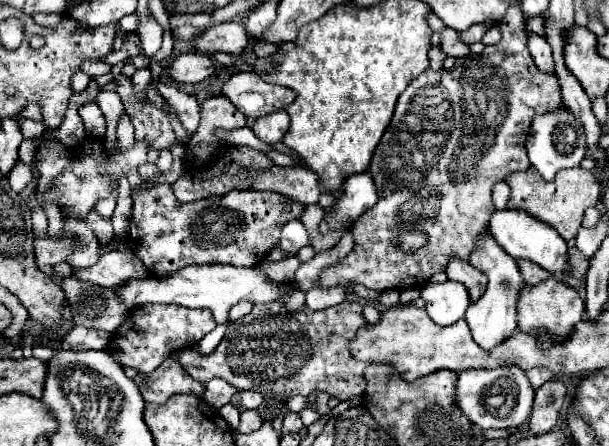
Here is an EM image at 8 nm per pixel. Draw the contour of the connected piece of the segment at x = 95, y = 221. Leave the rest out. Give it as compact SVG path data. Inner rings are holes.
M91 214L87 216L87 226L97 234L99 242L109 242L111 236L113 236L113 226L111 226L111 220L103 220L99 214Z

